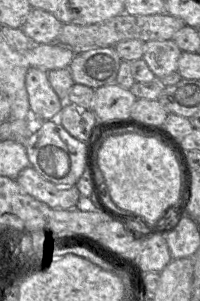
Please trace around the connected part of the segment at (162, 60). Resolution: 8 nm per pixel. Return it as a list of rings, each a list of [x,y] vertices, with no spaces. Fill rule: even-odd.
[[[173,39],[153,40],[145,43],[142,58],[156,77],[163,77],[178,71],[182,52]]]

